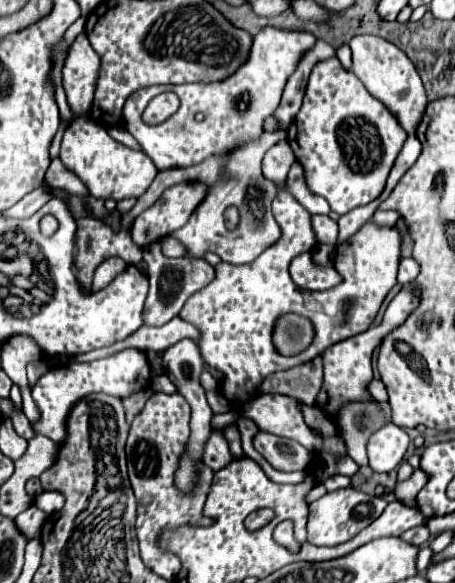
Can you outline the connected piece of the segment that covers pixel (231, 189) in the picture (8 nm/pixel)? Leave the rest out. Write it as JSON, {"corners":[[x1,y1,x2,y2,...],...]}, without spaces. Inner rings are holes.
{"corners":[[316,40,316,46,312,46,312,50,308,50,308,54,304,54,304,58,300,58,300,66,296,66,296,70,288,78,284,94,282,94,282,102,274,112,274,118,278,120,278,130,264,132,260,138,256,138,256,142,244,142,244,146,240,150,236,150,236,154,216,154,196,166,168,168,168,170,158,172,158,176,154,178,150,188,138,198,134,207,128,213,121,214,121,229,129,229,134,219,146,210,156,198,160,198,160,194,166,188,174,186,176,182,184,182,184,180,202,180,208,184,208,194,206,194,204,202,190,216,188,224,182,226,180,230,172,232,172,236,182,240,186,244,190,256,194,256,194,258,202,258,206,252,214,252,214,254,220,254,222,260,226,260,228,264,244,265,254,261,280,238,280,228,270,212,270,202,276,196,276,186,262,176,262,170,260,170,262,156,266,154,266,150,272,144,287,138,288,127,302,106,302,98,304,98,304,90,306,90,306,82,308,82,312,66,320,60,332,58,334,54,336,54,336,50,332,46,328,46,328,42],[229,206,238,206,238,210,240,210,240,224,234,230,226,228,224,216,222,216,222,212,225,212]]}

